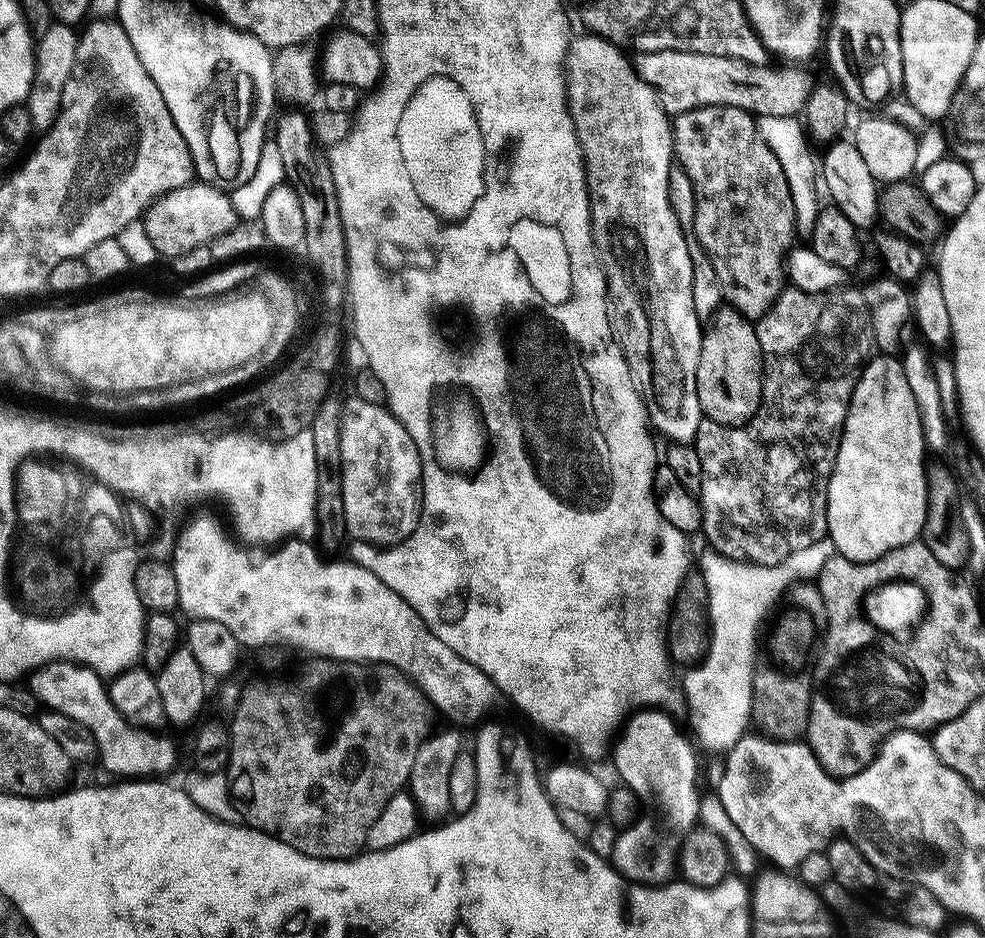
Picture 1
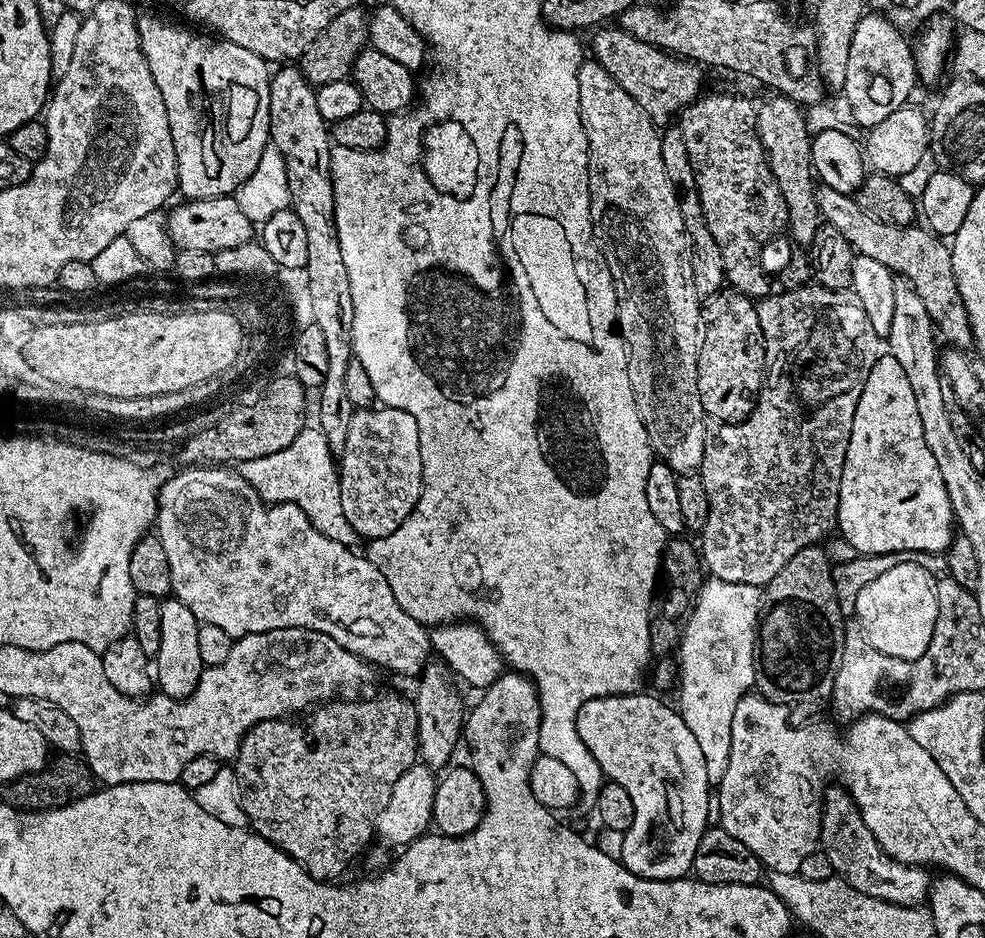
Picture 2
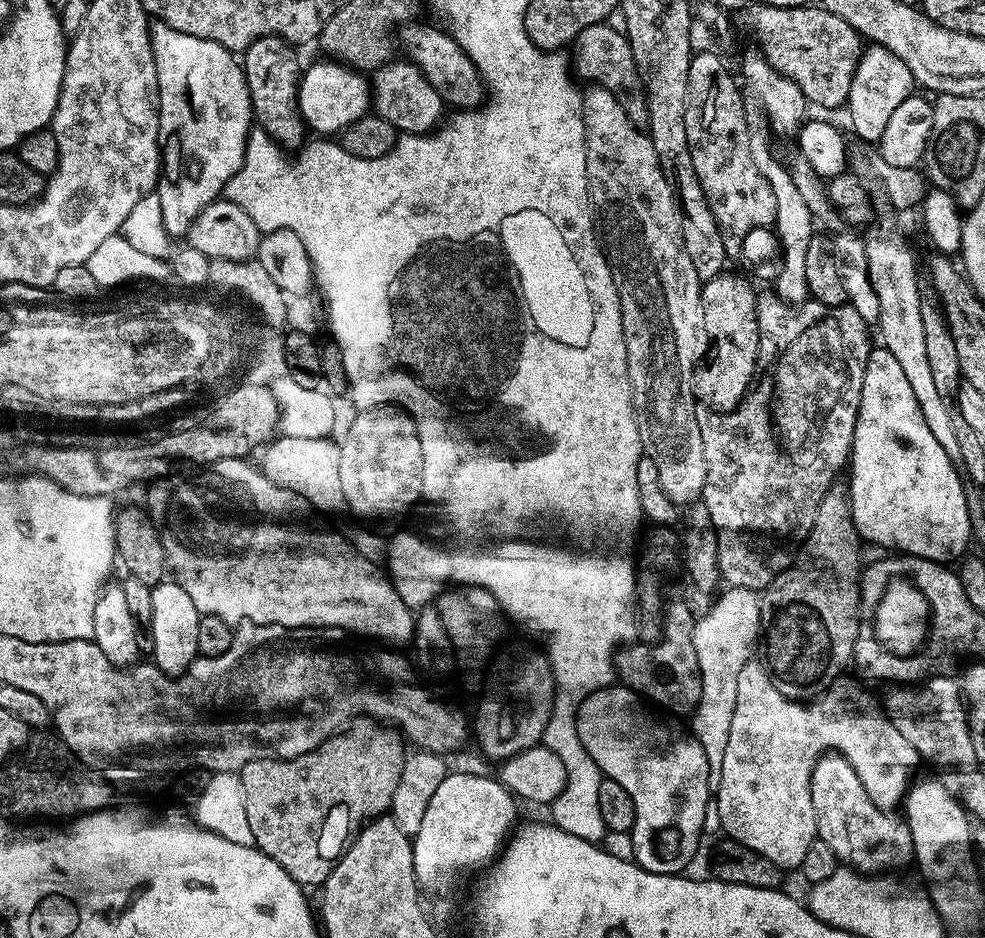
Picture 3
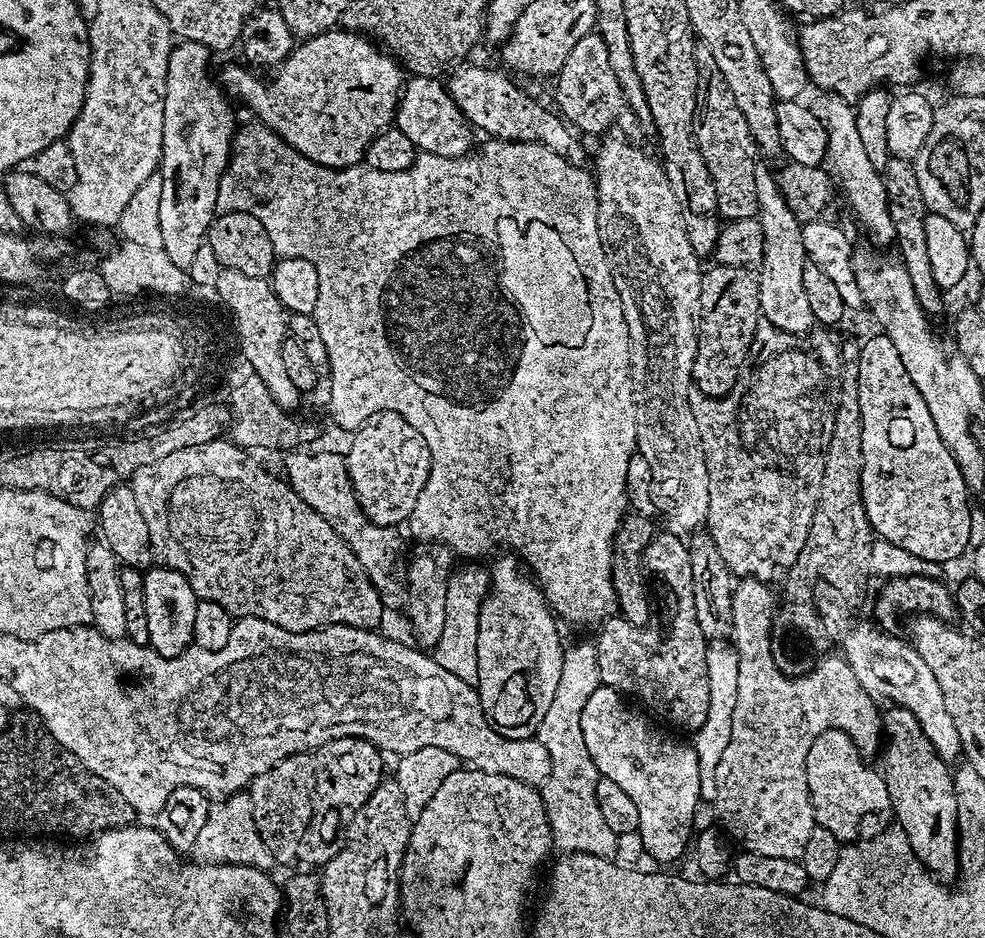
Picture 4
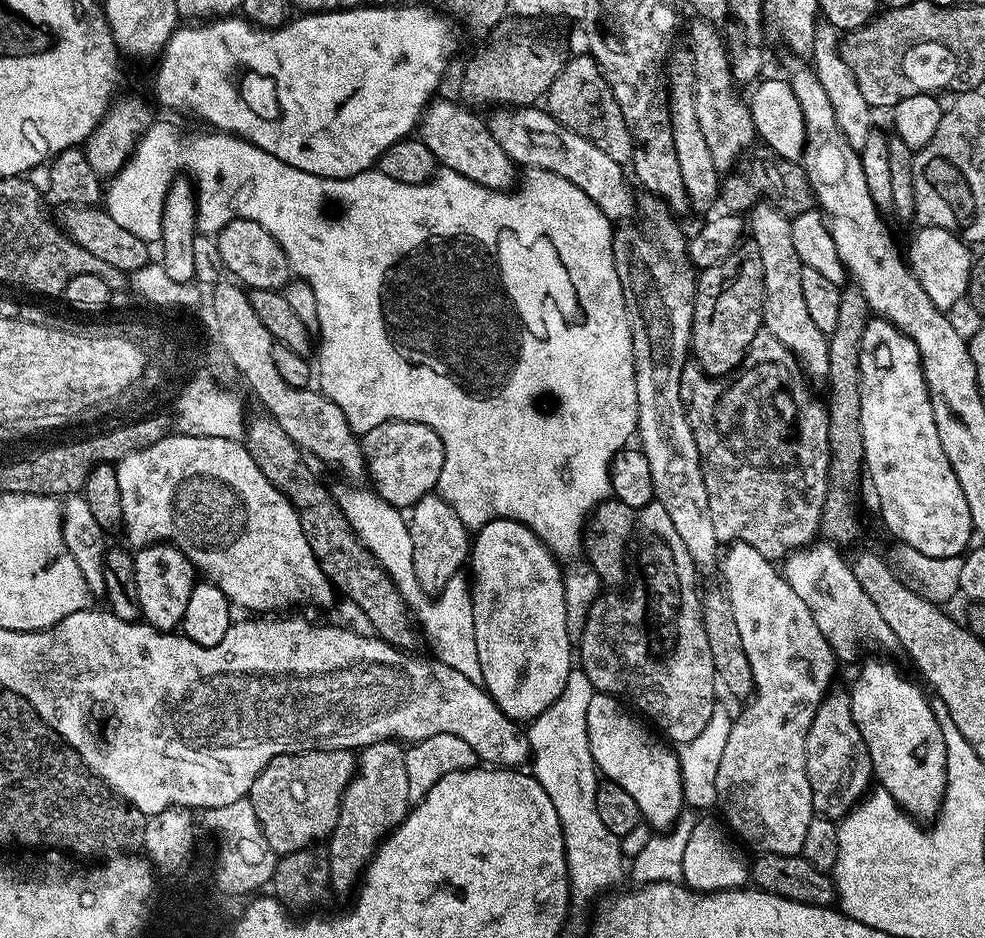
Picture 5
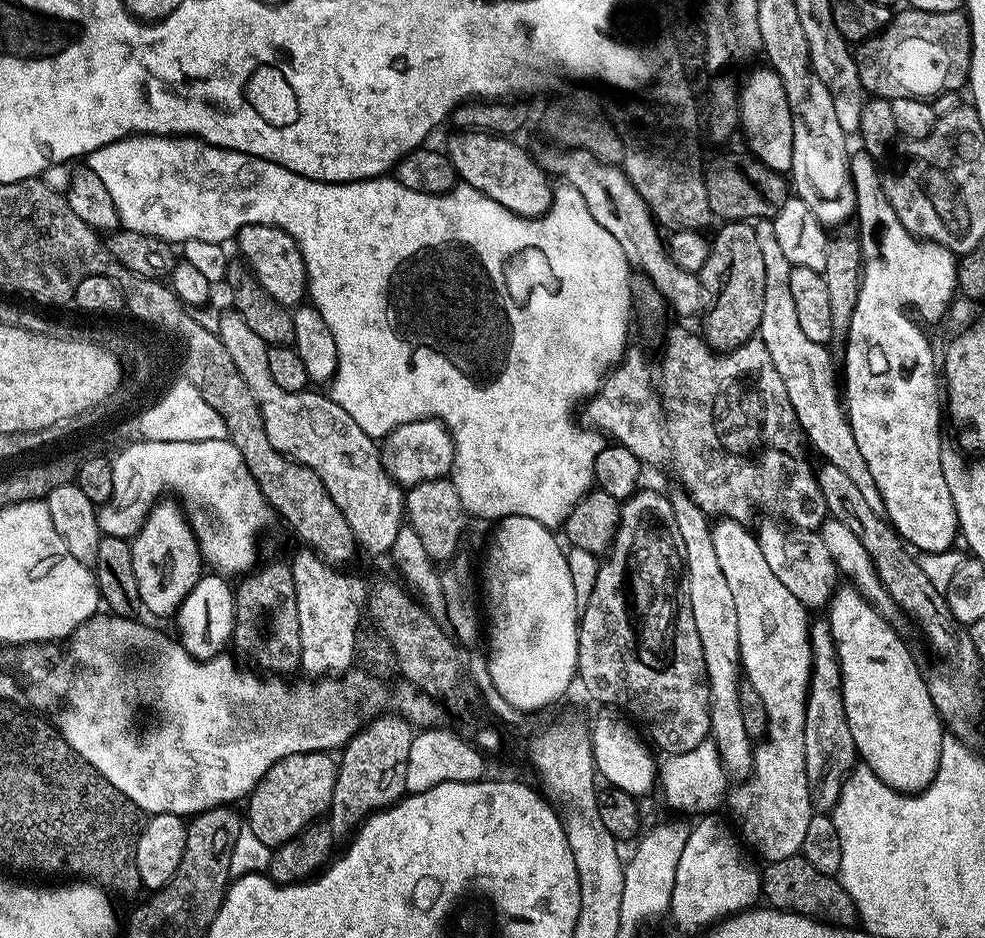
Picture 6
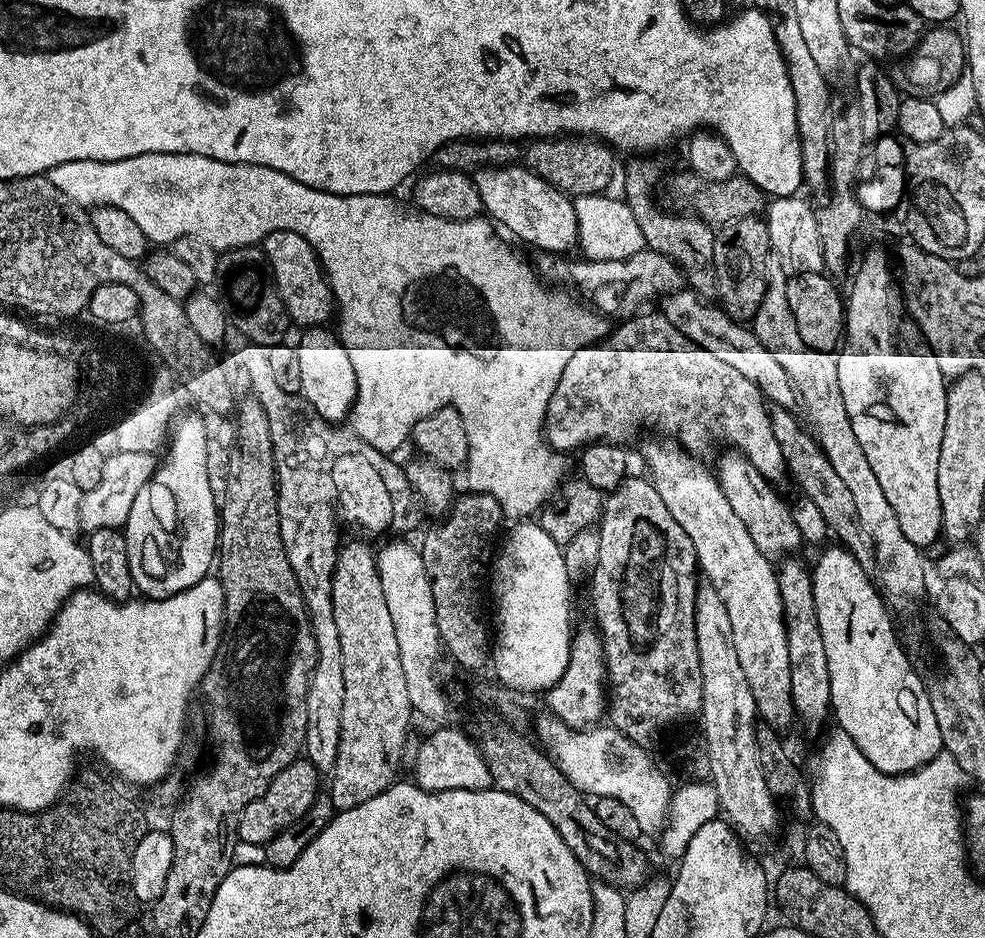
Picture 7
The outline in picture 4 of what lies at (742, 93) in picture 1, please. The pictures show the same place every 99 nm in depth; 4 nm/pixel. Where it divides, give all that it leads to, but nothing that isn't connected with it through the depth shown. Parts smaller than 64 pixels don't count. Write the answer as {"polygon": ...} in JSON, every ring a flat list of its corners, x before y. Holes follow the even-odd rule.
{"polygon":[[591,31,578,40,577,45,570,50,559,71,556,73,556,102,559,113,575,128,584,132,594,132,598,126,595,122,596,117,604,118,608,112,604,106,610,108,617,101,620,102,622,93,618,82,617,72,610,62,609,50,606,48,605,40,601,38,597,31]]}

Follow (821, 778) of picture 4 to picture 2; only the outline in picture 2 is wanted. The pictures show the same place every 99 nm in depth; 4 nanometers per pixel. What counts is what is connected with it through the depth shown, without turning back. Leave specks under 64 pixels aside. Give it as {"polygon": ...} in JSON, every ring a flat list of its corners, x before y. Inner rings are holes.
{"polygon":[[829,786,824,790,819,847,826,858,830,858,833,873,862,894,911,908,923,905,928,899,929,873,915,864,898,862,880,849,874,834,870,834,870,826,866,826,862,818,860,808,843,786]]}

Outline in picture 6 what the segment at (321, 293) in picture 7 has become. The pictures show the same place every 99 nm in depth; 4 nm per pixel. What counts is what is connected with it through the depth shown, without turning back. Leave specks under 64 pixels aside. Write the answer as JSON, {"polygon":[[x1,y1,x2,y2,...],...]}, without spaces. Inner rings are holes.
{"polygon":[[245,224,234,237,234,245,244,255,243,263,255,280,283,308,295,310,305,303,308,296,308,271,296,239,273,224]]}

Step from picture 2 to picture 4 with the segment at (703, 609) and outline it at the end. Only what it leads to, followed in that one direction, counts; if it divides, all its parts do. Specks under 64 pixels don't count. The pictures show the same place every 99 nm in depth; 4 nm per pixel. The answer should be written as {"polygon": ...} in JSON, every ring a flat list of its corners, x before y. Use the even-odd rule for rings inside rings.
{"polygon":[[728,642,709,643,706,654,706,670,710,678,710,710,706,710,706,722,695,729,694,747,700,767,700,794,705,801,716,799,716,771,718,762,730,742,730,725,734,722,734,705,738,703,738,654]]}

